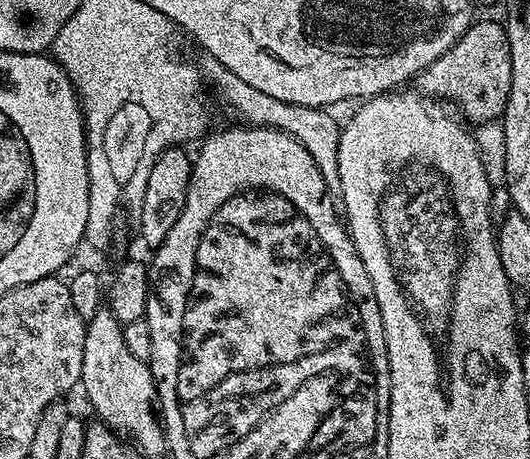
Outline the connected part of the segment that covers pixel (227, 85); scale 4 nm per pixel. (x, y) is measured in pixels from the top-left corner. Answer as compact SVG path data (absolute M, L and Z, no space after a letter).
M221 67L215 68L214 89L218 92L218 101L239 122L250 127L279 129L292 135L312 155L316 167L320 167L320 175L324 175L326 187L337 191L340 187L338 178L338 148L340 147L340 121L333 117L331 110L316 105L297 105L284 103L284 99L272 99L272 95L264 95L264 91L256 91L256 87L248 87L244 79L232 75L232 71Z

